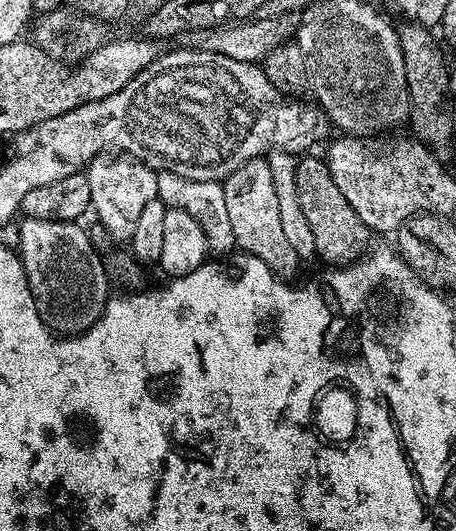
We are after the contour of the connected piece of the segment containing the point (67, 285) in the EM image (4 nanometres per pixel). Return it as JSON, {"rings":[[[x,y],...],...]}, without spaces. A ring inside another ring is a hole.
{"rings":[[[24,217],[22,221],[19,226],[19,242],[23,245],[21,261],[39,319],[59,336],[78,336],[94,328],[107,308],[113,286],[107,283],[107,270],[90,236],[83,234],[75,220],[53,222]]]}

